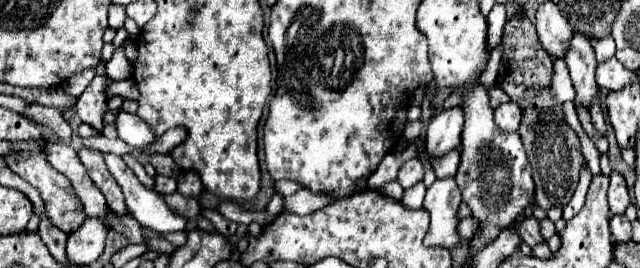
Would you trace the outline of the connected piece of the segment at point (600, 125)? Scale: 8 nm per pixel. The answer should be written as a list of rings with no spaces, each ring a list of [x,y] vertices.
[[[598,88],[596,96],[592,102],[592,107],[590,110],[592,123],[594,124],[598,133],[602,136],[606,135],[606,124],[603,116],[603,112],[600,107],[600,98],[602,95],[602,89]]]

